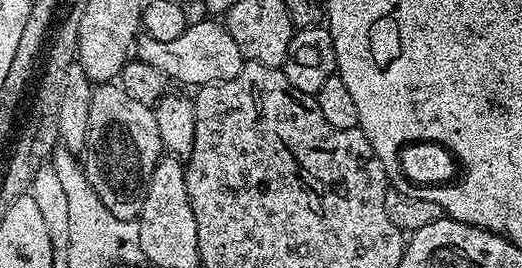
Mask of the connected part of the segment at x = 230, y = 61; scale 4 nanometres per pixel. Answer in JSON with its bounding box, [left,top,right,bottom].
[136,18,244,85]

